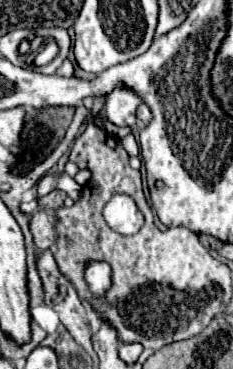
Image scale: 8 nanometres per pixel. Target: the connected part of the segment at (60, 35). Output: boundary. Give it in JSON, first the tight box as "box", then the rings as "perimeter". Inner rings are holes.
{"box":[36,26,71,74],"perimeter":[[[39,26],[39,28],[36,28],[36,32],[38,32],[38,36],[53,37],[59,47],[59,53],[53,59],[53,62],[51,62],[49,66],[39,68],[39,72],[45,72],[45,74],[49,74],[49,72],[51,72],[51,74],[55,74],[55,70],[61,66],[61,62],[67,58],[70,51],[71,39],[68,31],[59,27],[46,28]]]}

